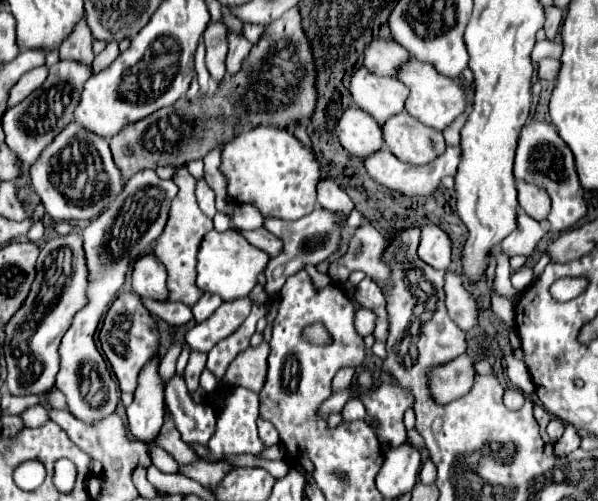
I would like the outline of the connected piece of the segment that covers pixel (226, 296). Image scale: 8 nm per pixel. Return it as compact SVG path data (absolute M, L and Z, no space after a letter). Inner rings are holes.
M236 230L226 232L208 232L200 244L198 250L198 266L196 266L196 284L198 288L218 294L222 300L236 300L242 296L248 296L252 288L258 284L258 274L266 268L270 262L270 254L250 244L242 234L236 234Z

